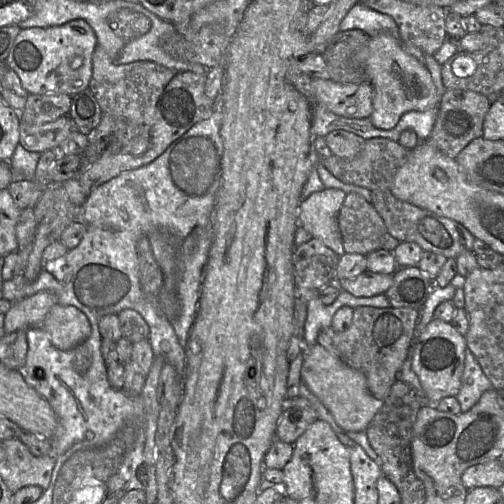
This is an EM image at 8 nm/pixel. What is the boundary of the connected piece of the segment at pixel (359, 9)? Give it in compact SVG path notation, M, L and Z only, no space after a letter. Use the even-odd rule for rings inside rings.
M359 2L355 4L340 23L340 31L358 29L370 38L380 33L392 34L400 39L395 20Z

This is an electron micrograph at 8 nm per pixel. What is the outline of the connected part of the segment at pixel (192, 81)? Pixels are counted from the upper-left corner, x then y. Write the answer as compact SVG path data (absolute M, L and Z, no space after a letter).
M98 43L93 54L93 74L89 89L97 99L103 113L122 121L125 126L123 147L115 153L104 154L79 176L80 185L87 196L103 183L123 172L145 166L160 156L167 147L186 133L196 123L214 113L215 99L205 93L206 73L178 71L152 61L135 61L129 64L115 64Z

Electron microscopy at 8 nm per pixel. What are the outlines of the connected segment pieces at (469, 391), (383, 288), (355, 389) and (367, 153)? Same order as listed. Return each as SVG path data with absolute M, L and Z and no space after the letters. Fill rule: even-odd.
M467 347L461 389L456 396L460 403L461 411L469 411L478 403L481 396L492 388L492 383L483 372L473 353Z
M369 270L353 279L336 282L337 286L356 297L372 297L387 292L393 283L393 274L374 273Z
M319 343L314 344L303 354L302 382L318 397L340 427L344 430L365 432L383 406L383 401L375 398L370 392L365 375L349 367Z
M384 137L365 140L359 153L352 159L343 159L335 155L321 159L323 165L339 180L344 183L360 186L370 191L391 190L395 174L403 166L410 150L402 146L398 141Z

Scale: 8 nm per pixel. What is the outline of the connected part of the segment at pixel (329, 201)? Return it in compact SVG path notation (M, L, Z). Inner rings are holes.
M324 188L299 204L299 224L338 256L346 254L337 221L345 198L346 193L340 189Z

